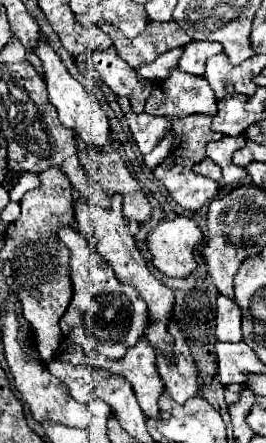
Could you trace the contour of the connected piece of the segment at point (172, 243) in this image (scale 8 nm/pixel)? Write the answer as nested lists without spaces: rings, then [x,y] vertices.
[[[189,217],[163,219],[149,235],[147,249],[151,263],[167,277],[187,277],[195,269],[195,249],[203,243],[203,233]]]

